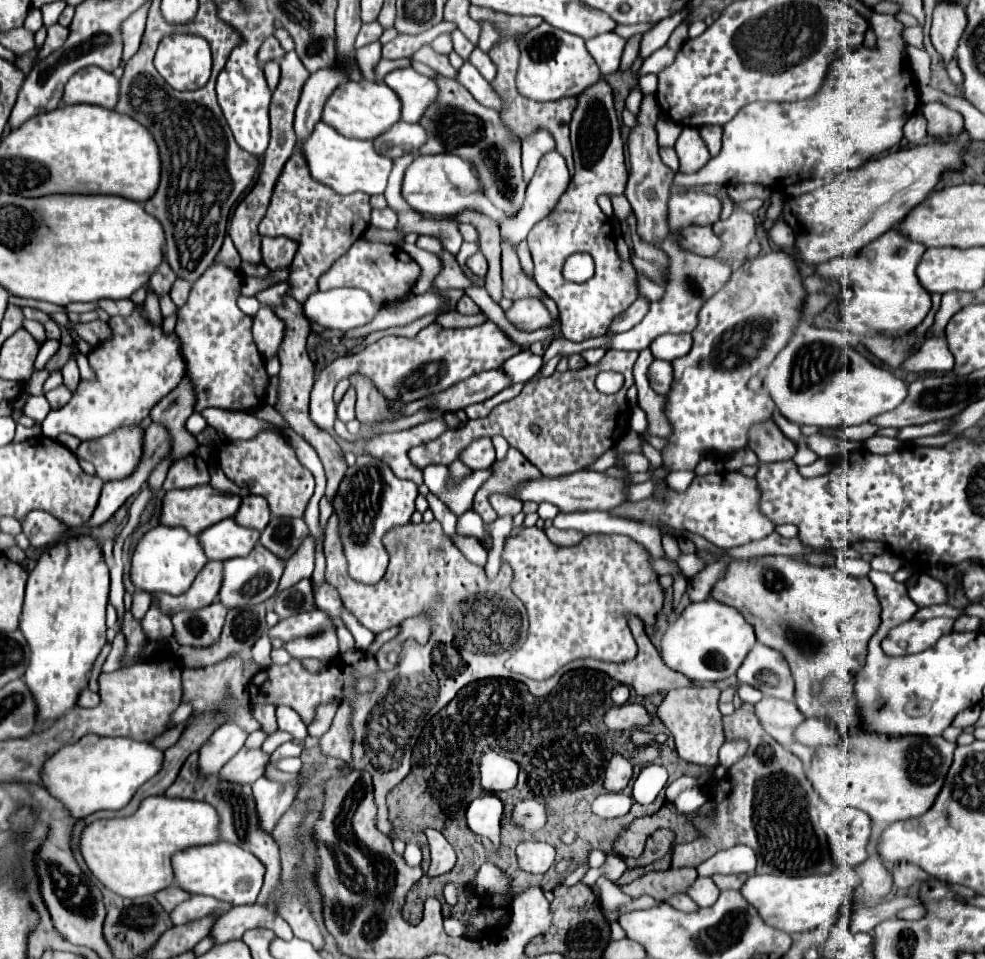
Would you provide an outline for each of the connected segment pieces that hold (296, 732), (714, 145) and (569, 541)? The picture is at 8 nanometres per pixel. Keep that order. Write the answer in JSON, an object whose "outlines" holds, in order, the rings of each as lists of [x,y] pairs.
{"outlines":[[[[278,706],[278,708],[276,708],[276,720],[278,720],[278,728],[290,732],[290,734],[294,736],[294,740],[302,742],[302,740],[308,736],[306,724],[304,724],[302,718],[298,716],[298,712],[294,712],[292,708],[288,708],[288,706]]],[[[704,126],[700,128],[700,134],[710,150],[712,156],[716,156],[720,152],[720,138],[722,138],[722,128],[720,126]]],[[[548,528],[546,530],[548,540],[554,546],[576,546],[582,540],[582,532],[574,532],[574,530],[556,530],[556,528]]]]}

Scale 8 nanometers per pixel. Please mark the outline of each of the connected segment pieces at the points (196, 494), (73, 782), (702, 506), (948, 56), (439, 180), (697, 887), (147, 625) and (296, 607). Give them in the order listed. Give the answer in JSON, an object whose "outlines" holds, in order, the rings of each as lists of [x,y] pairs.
{"outlines":[[[[210,484],[186,488],[186,490],[178,490],[176,488],[176,490],[166,492],[166,496],[162,500],[162,516],[160,516],[160,522],[164,526],[182,526],[190,534],[200,534],[206,528],[214,526],[216,522],[220,522],[224,518],[232,518],[238,512],[240,504],[242,504],[242,498],[240,496],[216,492]]],[[[86,736],[68,748],[58,750],[42,772],[46,790],[56,796],[76,818],[90,816],[98,810],[122,810],[134,792],[162,770],[164,752],[148,742],[134,738]]],[[[718,472],[708,476],[696,476],[690,488],[682,494],[666,490],[664,502],[656,502],[654,498],[642,502],[624,502],[622,506],[614,508],[612,514],[646,520],[652,526],[666,524],[674,530],[690,530],[718,548],[734,548],[752,540],[760,540],[774,532],[774,522],[766,520],[766,516],[762,516],[762,512],[754,505],[758,500],[760,496],[756,478],[744,476],[740,472]]],[[[942,2],[934,8],[934,20],[930,28],[930,40],[936,52],[942,56],[944,66],[948,66],[958,48],[958,40],[966,28],[966,14],[962,4]]],[[[436,154],[436,156],[416,156],[408,166],[402,182],[404,200],[416,210],[440,218],[452,218],[466,210],[476,210],[492,220],[500,218],[500,210],[490,204],[486,194],[480,190],[480,180],[472,170],[470,162],[454,156],[454,154]]],[[[698,876],[694,884],[690,884],[688,888],[688,896],[698,904],[698,906],[710,906],[714,904],[714,900],[718,900],[720,890],[716,888],[716,884],[710,878],[702,878]]],[[[152,604],[150,610],[146,612],[146,616],[142,618],[142,628],[144,628],[148,640],[156,640],[156,642],[160,638],[168,638],[174,633],[172,621],[156,608],[156,604]]],[[[308,578],[300,580],[292,588],[280,592],[274,600],[274,612],[284,620],[300,612],[312,612],[316,608],[312,596],[312,584]]]]}

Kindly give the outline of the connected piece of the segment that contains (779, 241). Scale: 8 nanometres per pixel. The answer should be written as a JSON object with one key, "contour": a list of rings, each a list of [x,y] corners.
{"contour":[[[776,220],[774,228],[768,232],[768,236],[770,236],[772,244],[776,248],[780,248],[780,250],[790,250],[792,244],[794,244],[794,232],[792,232],[792,228],[788,224],[784,224],[782,220]]]}

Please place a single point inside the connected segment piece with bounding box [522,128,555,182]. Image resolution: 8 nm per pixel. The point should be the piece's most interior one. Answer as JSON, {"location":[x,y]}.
{"location":[533,146]}

